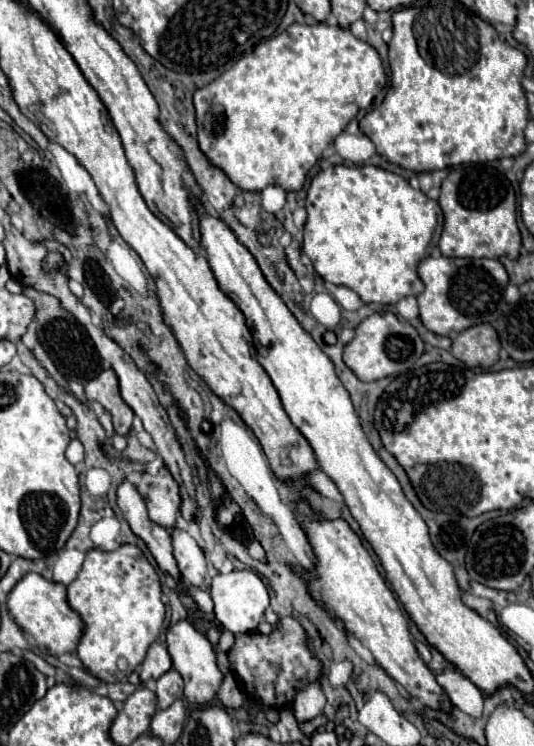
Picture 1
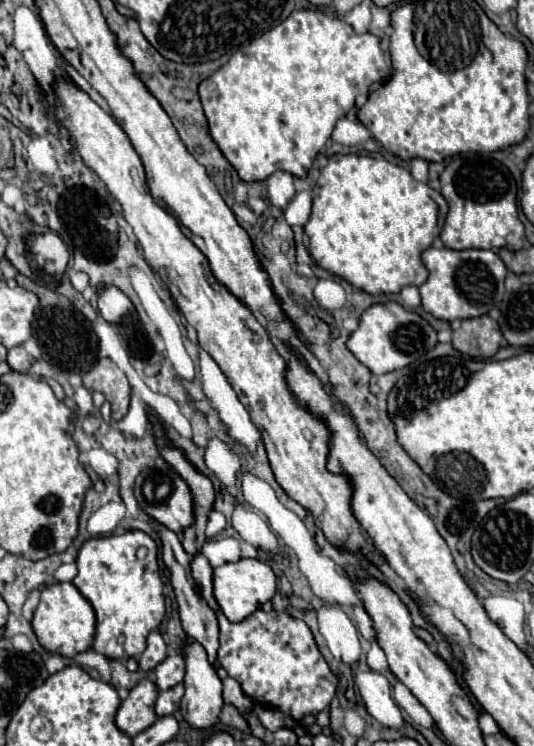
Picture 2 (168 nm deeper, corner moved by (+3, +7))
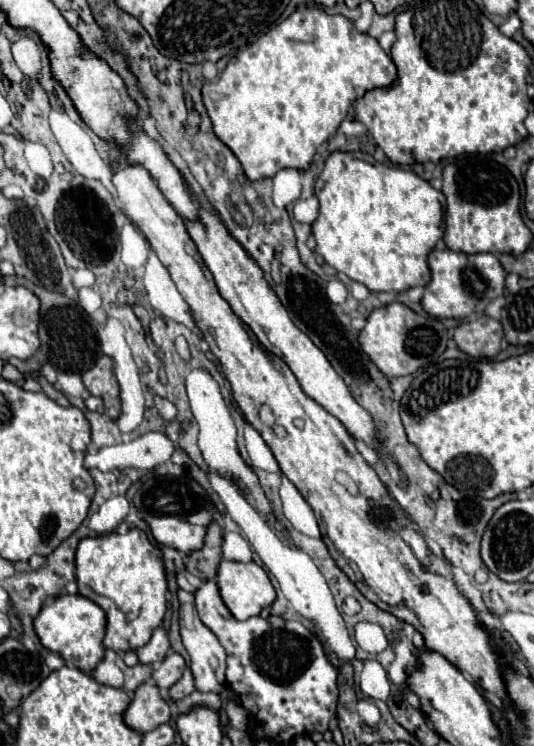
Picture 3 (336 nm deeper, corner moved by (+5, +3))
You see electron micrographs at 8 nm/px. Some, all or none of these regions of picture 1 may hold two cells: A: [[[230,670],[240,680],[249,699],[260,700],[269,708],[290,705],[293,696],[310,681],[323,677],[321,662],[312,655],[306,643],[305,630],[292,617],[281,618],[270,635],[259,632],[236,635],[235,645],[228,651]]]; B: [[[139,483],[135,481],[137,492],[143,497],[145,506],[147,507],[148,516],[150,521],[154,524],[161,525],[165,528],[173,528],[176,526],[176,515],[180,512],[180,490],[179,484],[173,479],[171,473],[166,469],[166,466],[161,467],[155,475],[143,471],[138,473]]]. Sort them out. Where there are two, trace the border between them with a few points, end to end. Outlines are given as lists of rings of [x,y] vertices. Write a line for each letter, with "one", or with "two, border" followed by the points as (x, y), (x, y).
A: one
B: one

